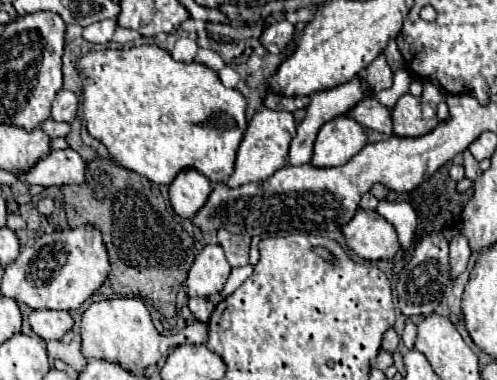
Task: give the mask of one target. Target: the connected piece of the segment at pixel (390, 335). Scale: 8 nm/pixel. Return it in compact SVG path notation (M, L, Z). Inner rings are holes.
M390 327L386 333L384 333L384 339L382 339L382 349L388 351L388 353L394 353L398 349L398 341L400 337L396 335L396 331Z

